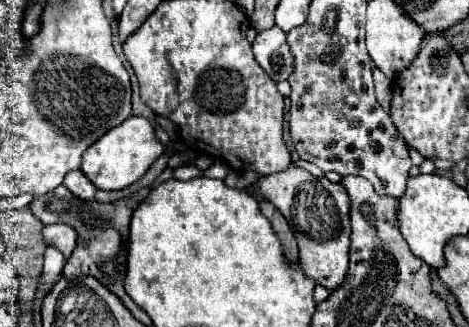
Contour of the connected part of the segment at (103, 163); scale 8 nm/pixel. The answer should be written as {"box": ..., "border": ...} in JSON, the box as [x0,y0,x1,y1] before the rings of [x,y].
{"box":[82,115,164,191],"border":[[[132,115],[124,123],[120,123],[120,127],[114,127],[92,147],[88,147],[82,157],[82,171],[98,189],[118,191],[136,183],[162,153],[164,145],[156,139],[152,123],[146,117]]]}

